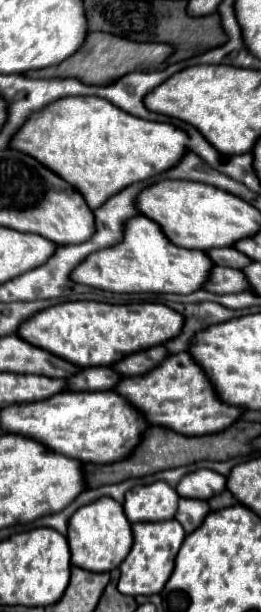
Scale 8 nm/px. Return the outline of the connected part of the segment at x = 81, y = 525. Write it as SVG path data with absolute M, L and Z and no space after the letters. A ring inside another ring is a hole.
M102 497L94 503L88 503L80 507L68 523L68 545L72 555L72 565L80 569L90 569L94 573L104 573L116 569L128 555L132 547L132 531L130 523L124 515L124 509L120 503L116 503L110 497Z

